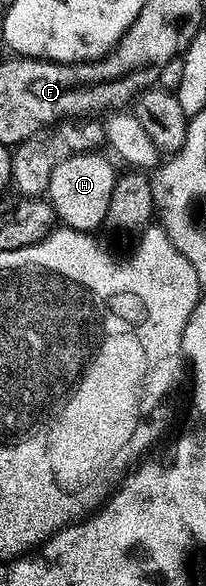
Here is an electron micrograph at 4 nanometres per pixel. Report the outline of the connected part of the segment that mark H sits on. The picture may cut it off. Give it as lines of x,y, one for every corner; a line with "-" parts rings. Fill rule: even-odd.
99,152
74,153
51,172
45,194
53,214
66,229
90,233
104,225
117,172
103,156

